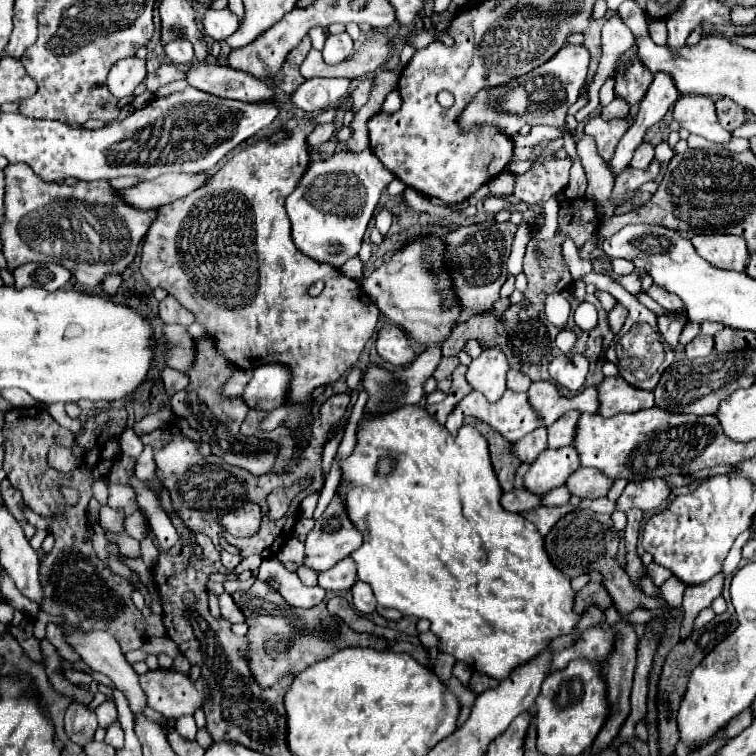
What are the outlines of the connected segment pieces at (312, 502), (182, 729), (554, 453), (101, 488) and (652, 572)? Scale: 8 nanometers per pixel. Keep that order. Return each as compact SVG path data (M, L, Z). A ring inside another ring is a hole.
M314 493L307 496L300 505L300 511L303 517L312 518L320 493Z
M184 715L175 720L175 729L179 731L181 737L185 740L195 740L197 733L196 722L191 715Z
M573 447L561 449L545 449L537 455L531 463L529 471L525 473L523 485L535 495L543 495L553 487L565 485L565 479L579 467L577 451Z
M99 479L91 483L93 497L103 506L108 502L108 488L104 480Z
M655 562L648 565L647 572L657 587L660 587L672 576L672 573L668 569L657 565Z

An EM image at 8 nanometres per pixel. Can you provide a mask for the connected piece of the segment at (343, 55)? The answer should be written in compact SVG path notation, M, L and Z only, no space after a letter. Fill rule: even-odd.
M347 33L329 35L323 47L323 59L329 65L337 65L353 55L353 39Z

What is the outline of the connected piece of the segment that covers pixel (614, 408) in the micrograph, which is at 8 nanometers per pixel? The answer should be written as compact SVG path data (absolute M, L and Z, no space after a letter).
M603 377L603 381L597 385L597 397L597 413L603 417L613 417L617 413L637 413L655 405L653 393L637 391L621 377Z

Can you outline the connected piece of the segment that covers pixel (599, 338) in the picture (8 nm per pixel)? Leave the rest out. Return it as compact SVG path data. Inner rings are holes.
M603 315L597 323L597 327L589 333L583 333L579 327L573 327L573 319L569 319L567 329L577 329L577 343L571 349L571 353L581 353L589 359L589 383L585 385L595 385L601 381L603 373L601 367L605 363L605 349L607 349L607 341L613 339L613 331L609 329L607 323L607 315Z

